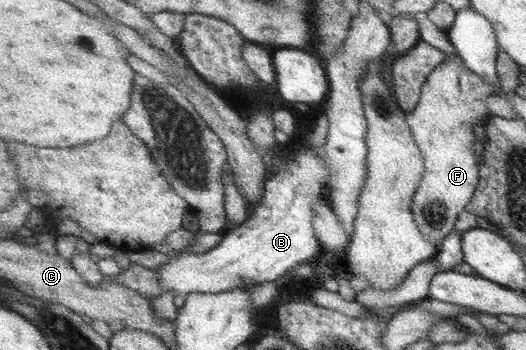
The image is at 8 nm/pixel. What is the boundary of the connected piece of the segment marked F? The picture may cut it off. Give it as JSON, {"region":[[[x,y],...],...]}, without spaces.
{"region":[[[458,53],[457,56],[447,56],[447,60],[433,70],[433,74],[429,76],[429,80],[423,88],[423,96],[421,96],[421,102],[417,104],[417,110],[408,114],[408,122],[416,134],[421,150],[424,151],[425,166],[428,167],[425,169],[425,180],[417,191],[413,210],[423,234],[440,248],[443,246],[445,238],[455,232],[461,214],[468,210],[476,197],[477,189],[480,188],[482,150],[479,140],[475,136],[475,124],[480,122],[488,127],[489,119],[493,116],[490,112],[489,98],[497,94],[500,89],[501,87],[497,84],[493,84],[471,70],[464,59],[459,58]]]}

